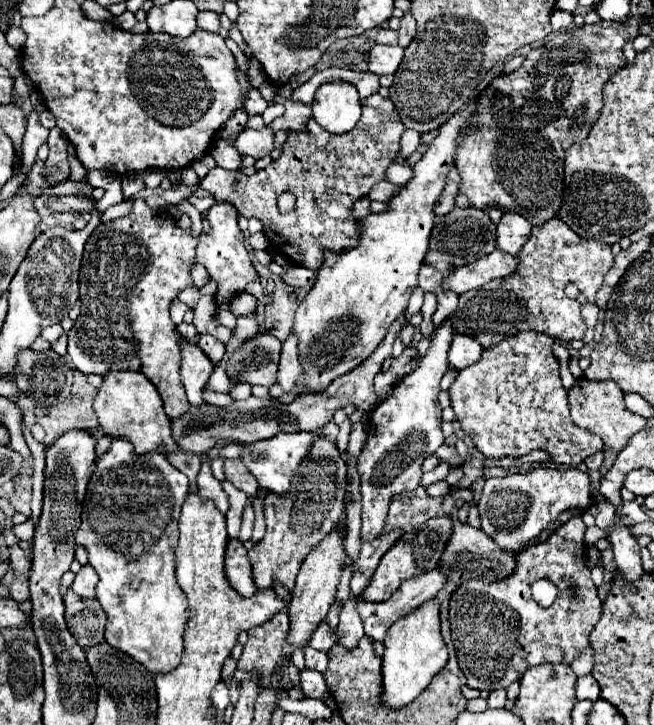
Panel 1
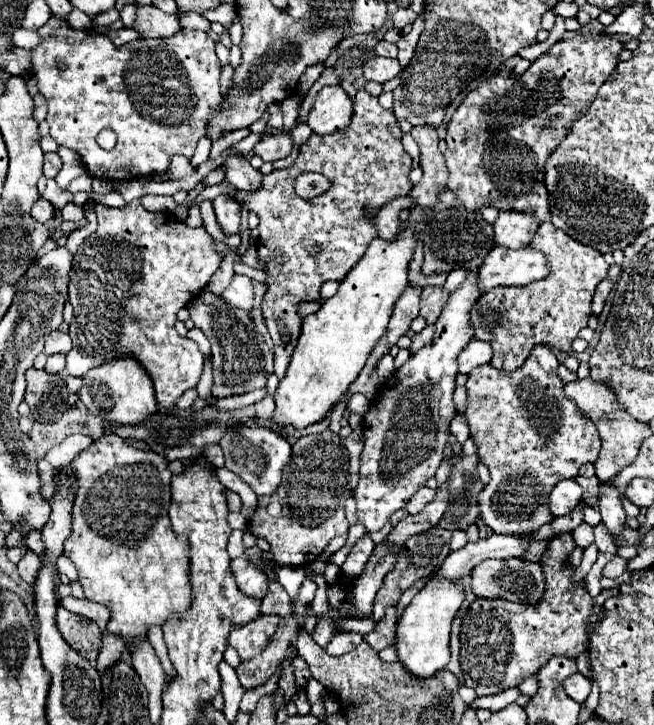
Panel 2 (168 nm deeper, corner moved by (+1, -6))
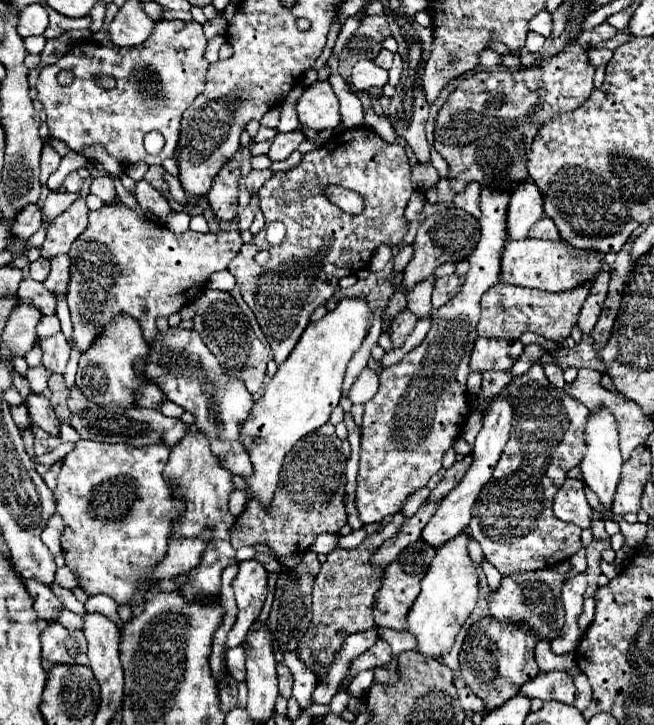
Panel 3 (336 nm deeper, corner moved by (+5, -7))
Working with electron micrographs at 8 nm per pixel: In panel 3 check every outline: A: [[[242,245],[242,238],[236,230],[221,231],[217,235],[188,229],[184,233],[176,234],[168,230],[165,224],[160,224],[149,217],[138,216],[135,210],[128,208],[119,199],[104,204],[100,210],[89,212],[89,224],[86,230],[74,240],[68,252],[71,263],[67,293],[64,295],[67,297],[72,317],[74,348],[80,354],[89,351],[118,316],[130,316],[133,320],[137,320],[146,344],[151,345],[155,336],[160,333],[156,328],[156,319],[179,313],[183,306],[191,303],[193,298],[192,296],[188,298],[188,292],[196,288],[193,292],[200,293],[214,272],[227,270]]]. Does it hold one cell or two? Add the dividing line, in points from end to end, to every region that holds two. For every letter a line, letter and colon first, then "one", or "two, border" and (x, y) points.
A: one

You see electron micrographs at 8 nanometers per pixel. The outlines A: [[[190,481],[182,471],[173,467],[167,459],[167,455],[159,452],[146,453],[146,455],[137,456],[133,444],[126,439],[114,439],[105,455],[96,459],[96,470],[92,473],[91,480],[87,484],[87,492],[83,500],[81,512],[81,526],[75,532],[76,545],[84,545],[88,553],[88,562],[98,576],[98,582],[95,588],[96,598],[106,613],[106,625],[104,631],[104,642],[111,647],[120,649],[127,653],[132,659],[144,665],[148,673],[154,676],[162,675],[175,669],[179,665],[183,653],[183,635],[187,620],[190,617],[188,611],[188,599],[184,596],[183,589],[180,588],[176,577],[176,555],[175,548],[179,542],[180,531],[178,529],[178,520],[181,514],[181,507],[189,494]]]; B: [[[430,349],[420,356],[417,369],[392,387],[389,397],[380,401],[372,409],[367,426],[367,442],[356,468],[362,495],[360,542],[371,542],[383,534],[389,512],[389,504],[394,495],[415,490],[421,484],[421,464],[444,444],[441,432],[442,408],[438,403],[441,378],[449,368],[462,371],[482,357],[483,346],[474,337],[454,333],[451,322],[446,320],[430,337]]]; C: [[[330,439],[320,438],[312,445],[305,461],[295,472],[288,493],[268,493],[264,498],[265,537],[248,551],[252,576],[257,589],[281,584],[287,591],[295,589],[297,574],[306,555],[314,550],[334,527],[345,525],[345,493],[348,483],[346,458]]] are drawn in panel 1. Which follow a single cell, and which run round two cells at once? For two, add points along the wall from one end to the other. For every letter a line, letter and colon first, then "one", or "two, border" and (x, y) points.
A: one
B: two, border (454, 333), (447, 352), (447, 360), (450, 367)
C: one

